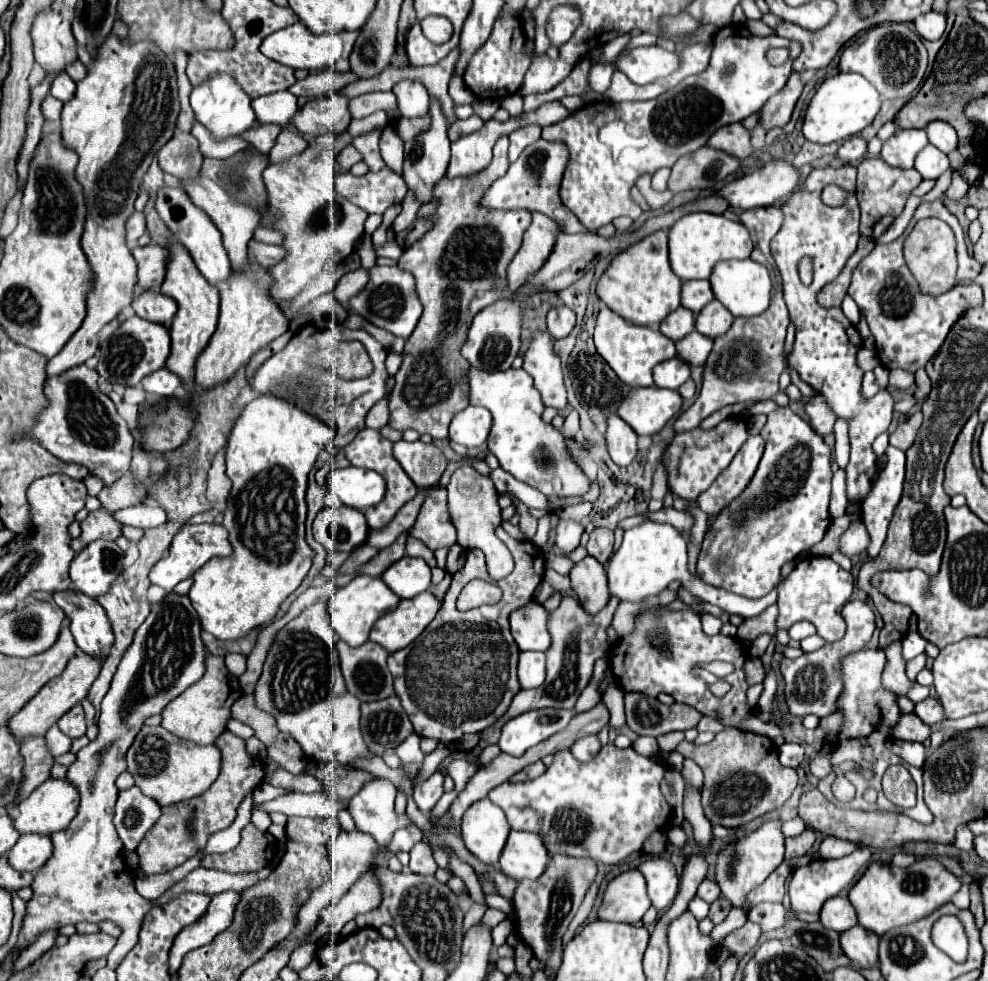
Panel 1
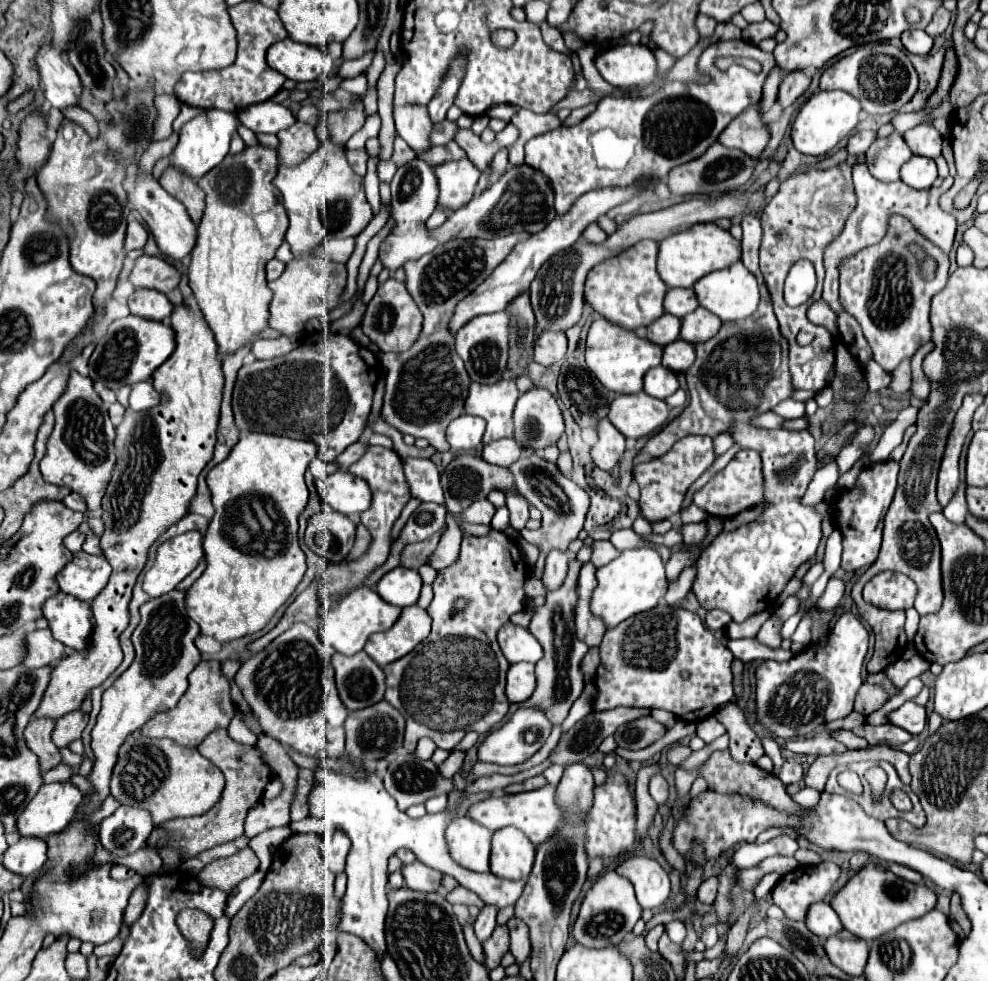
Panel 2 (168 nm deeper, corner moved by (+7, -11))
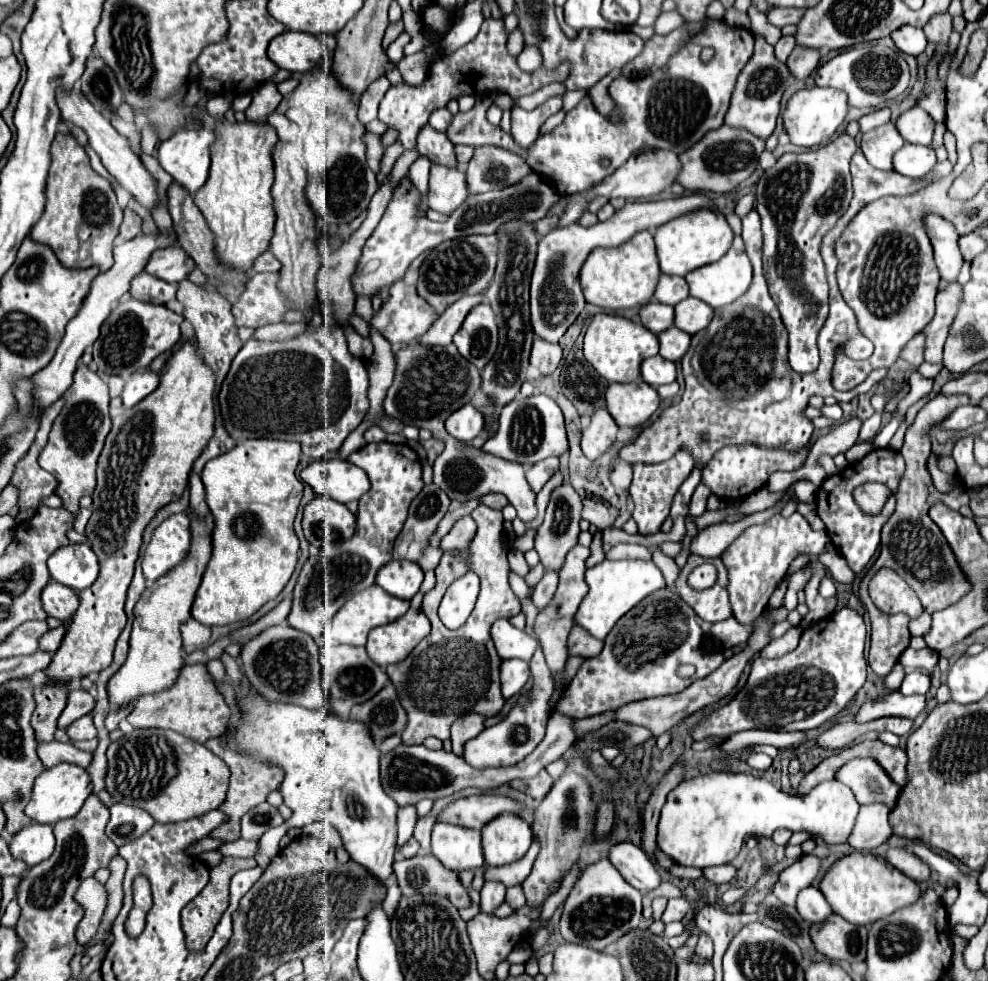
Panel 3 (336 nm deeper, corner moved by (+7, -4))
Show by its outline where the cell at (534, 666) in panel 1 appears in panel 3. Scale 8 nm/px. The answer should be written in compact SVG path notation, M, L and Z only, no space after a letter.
M502 660L500 664L500 682L502 682L502 694L508 700L514 694L520 694L528 682L530 666L522 660Z

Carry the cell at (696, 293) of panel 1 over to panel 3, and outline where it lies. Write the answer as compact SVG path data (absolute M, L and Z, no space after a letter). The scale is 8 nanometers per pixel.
M662 274L660 276L660 282L656 286L656 292L654 292L654 300L662 302L662 304L670 304L670 306L676 306L676 302L688 298L688 284L684 278L680 276L666 276Z

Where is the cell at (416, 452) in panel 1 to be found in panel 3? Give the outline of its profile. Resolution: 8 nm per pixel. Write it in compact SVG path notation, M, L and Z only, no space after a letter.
M464 516L456 522L456 526L440 540L440 550L458 552L464 560L468 560L468 542L472 542L476 534L476 522L470 516Z

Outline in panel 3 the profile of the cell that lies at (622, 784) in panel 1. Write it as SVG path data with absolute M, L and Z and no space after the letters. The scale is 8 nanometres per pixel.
M480 794L480 796L468 796L468 798L450 802L438 814L436 822L448 822L448 824L480 830L486 822L490 822L498 814L502 814L502 812L520 814L520 810L522 810L522 804L508 796Z

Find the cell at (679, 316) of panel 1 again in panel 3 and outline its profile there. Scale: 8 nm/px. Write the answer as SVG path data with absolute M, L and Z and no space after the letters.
M648 302L648 306L640 308L640 320L648 330L660 334L674 324L674 308L660 302Z

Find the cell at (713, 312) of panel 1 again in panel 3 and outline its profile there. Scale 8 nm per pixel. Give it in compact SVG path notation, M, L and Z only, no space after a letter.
M688 296L686 300L678 302L674 308L674 326L688 334L696 334L710 324L712 316L714 310L706 302Z

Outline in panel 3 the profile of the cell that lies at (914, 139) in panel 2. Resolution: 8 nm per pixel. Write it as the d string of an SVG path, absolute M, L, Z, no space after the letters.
M914 106L906 112L902 112L896 120L896 128L900 130L902 138L910 144L924 144L924 146L932 144L934 120L920 106Z

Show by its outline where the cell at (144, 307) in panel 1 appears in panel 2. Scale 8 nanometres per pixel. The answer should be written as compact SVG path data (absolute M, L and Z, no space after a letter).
M138 289L128 299L132 315L152 319L152 321L168 321L172 313L172 303L164 293L156 293L152 289Z

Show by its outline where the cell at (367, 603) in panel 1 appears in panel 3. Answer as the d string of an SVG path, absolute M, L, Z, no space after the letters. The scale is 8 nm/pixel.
M370 586L368 590L362 590L358 594L354 594L334 616L332 620L332 628L330 628L330 636L334 638L336 644L352 644L352 646L364 646L366 644L366 636L372 628L382 626L382 624L390 624L392 620L398 620L400 616L406 614L406 610L410 608L408 600L400 600L396 596L390 596L388 592L384 592L380 586Z

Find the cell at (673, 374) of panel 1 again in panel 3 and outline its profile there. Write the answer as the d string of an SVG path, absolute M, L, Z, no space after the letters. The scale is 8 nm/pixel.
M660 356L646 358L642 362L642 378L648 382L652 388L658 388L662 384L670 384L676 380L676 366Z

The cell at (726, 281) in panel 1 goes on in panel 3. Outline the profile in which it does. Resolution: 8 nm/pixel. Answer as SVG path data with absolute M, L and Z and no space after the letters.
M735 236L732 248L728 250L728 254L724 258L720 258L720 262L712 262L712 266L702 266L700 270L694 270L692 274L686 274L684 278L690 286L690 296L694 296L698 300L704 300L712 308L726 306L726 304L734 302L736 298L740 298L752 282L752 264L746 256L742 237Z

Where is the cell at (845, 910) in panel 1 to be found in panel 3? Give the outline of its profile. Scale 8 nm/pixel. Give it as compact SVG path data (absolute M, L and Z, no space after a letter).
M808 886L798 894L796 908L798 908L798 914L812 924L820 924L832 914L832 908L826 902L824 894L814 886Z

